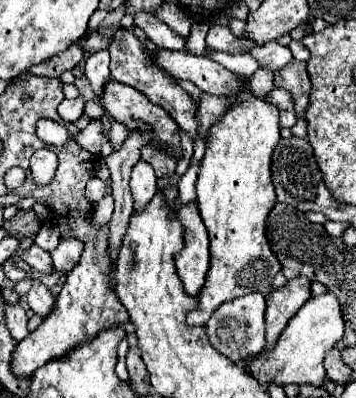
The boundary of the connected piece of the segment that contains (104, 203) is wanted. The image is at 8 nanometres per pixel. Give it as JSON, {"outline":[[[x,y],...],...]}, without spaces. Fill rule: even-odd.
{"outline":[[[106,195],[106,197],[104,197],[102,201],[98,201],[96,207],[94,207],[94,215],[92,215],[94,223],[96,223],[96,225],[108,223],[108,219],[112,217],[112,209],[114,209],[114,199],[112,199],[112,195]]]}

